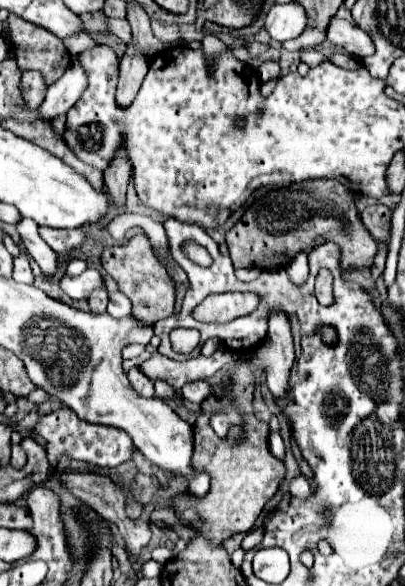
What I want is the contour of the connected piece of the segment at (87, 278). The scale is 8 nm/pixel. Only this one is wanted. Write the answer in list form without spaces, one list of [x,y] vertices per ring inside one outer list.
[[[86,269],[82,275],[78,277],[68,277],[64,275],[60,279],[60,289],[72,297],[72,299],[88,299],[90,293],[98,287],[102,287],[104,281],[102,281],[102,275],[96,271],[96,269]]]

